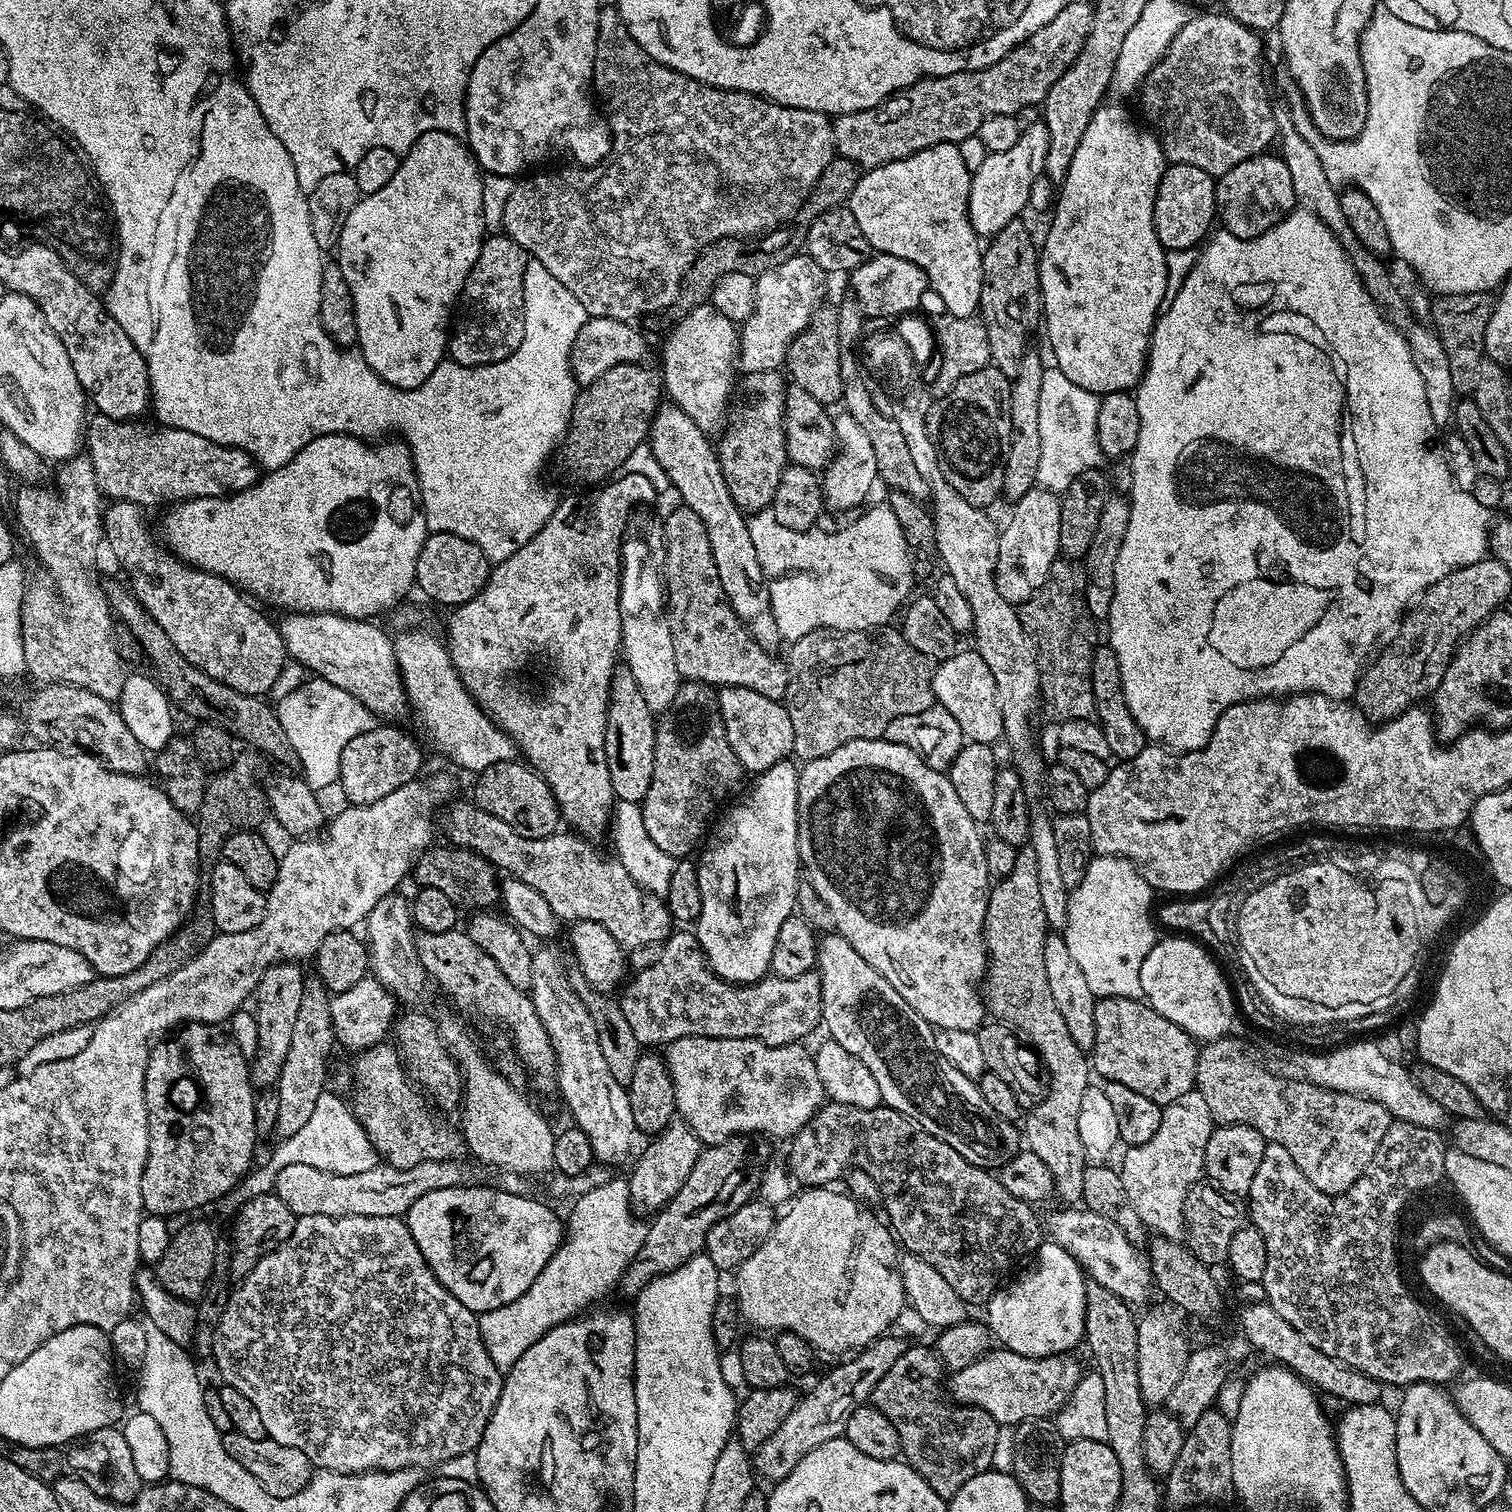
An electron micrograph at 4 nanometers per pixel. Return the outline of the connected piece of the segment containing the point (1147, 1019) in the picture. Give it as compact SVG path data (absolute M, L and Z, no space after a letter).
M1106 996L1096 1001L1094 1010L1094 1044L1090 1051L1090 1064L1104 1082L1122 1082L1129 1090L1135 1090L1150 1102L1161 1106L1178 1102L1182 1094L1193 1091L1196 1086L1196 1067L1200 1048L1186 1030L1174 1026L1162 1014L1158 1014L1143 999L1131 1000L1121 996Z

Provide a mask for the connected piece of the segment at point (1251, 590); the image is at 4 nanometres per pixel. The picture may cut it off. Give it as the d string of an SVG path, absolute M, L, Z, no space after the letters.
M1297 207L1285 220L1274 225L1269 232L1263 232L1262 235L1249 240L1243 240L1223 230L1216 231L1211 233L1210 239L1199 249L1196 264L1192 271L1186 274L1186 278L1182 282L1182 290L1178 290L1178 296L1174 298L1168 308L1161 311L1148 347L1148 367L1144 369L1144 376L1134 389L1138 418L1140 419L1140 429L1138 430L1140 453L1138 453L1136 466L1133 469L1134 482L1130 493L1133 529L1126 532L1125 553L1118 556L1116 604L1111 605L1110 613L1114 618L1110 638L1116 644L1114 654L1118 654L1118 670L1122 670L1122 690L1126 694L1126 706L1130 706L1130 714L1134 714L1134 722L1138 722L1138 726L1149 741L1169 750L1175 750L1177 753L1193 752L1206 746L1206 742L1210 742L1210 738L1214 734L1214 726L1218 722L1218 718L1222 718L1222 714L1227 708L1241 704L1243 700L1287 698L1301 692L1317 692L1332 700L1342 701L1355 697L1356 682L1360 679L1360 673L1364 671L1374 652L1374 648L1368 644L1374 643L1380 636L1380 632L1376 628L1384 628L1392 619L1395 621L1397 618L1403 617L1413 601L1419 598L1434 582L1438 582L1438 578L1446 578L1446 574L1450 574L1462 566L1470 566L1474 562L1485 559L1486 553L1489 551L1489 509L1480 508L1471 491L1464 491L1455 484L1451 470L1448 468L1448 461L1445 460L1445 453L1440 450L1432 452L1434 427L1426 402L1425 385L1418 367L1412 361L1408 341L1405 340L1403 331L1385 315L1380 305L1364 289L1364 283L1360 281L1356 267L1352 265L1348 258L1348 251L1340 245L1338 237L1332 235L1332 231L1315 214L1307 212L1302 207Z

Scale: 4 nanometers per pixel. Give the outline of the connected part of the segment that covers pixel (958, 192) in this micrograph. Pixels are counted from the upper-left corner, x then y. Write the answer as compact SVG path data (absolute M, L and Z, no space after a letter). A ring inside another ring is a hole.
M935 144L926 150L918 150L910 158L902 158L898 162L890 162L886 166L867 169L861 175L858 186L850 194L846 205L854 214L854 219L858 221L858 227L862 229L862 234L866 234L866 242L872 248L873 253L893 256L894 258L906 258L906 262L914 262L926 274L931 291L938 294L944 303L944 311L954 314L958 318L976 316L980 311L979 295L982 294L982 274L983 274L983 251L981 237L976 235L974 226L968 217L968 195L972 185L972 173L969 172L966 162L962 162L962 154L959 147L955 144Z

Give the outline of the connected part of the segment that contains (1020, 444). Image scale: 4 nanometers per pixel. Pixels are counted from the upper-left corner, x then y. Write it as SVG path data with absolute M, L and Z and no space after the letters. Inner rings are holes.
M1033 354L1022 358L1018 374L1011 377L1010 390L1010 450L1004 471L1003 499L1015 502L1031 488L1037 487L1038 457L1042 454L1042 438L1038 434L1038 397L1042 395L1042 374L1046 364Z

